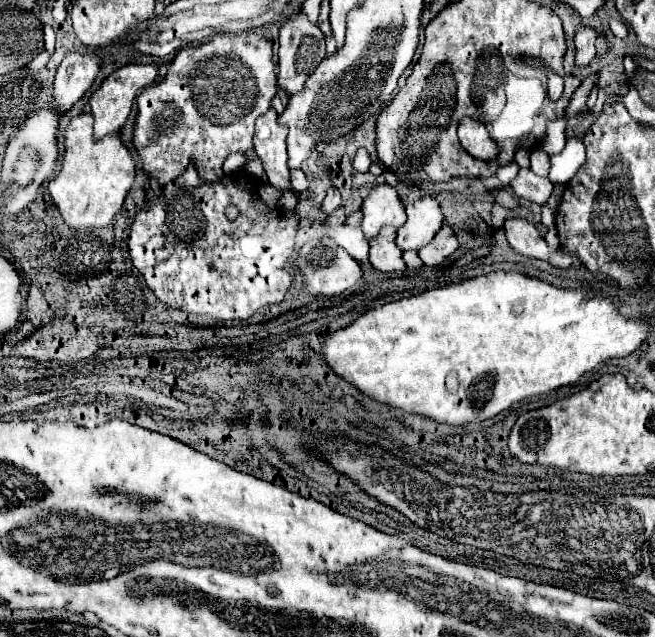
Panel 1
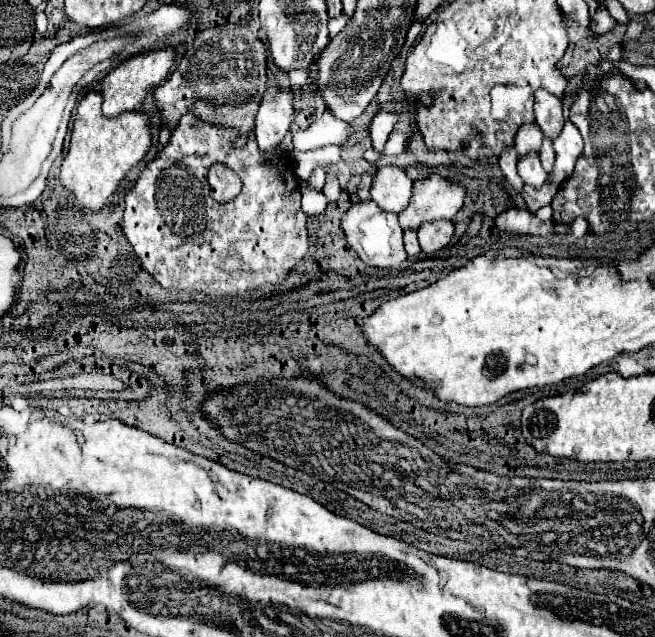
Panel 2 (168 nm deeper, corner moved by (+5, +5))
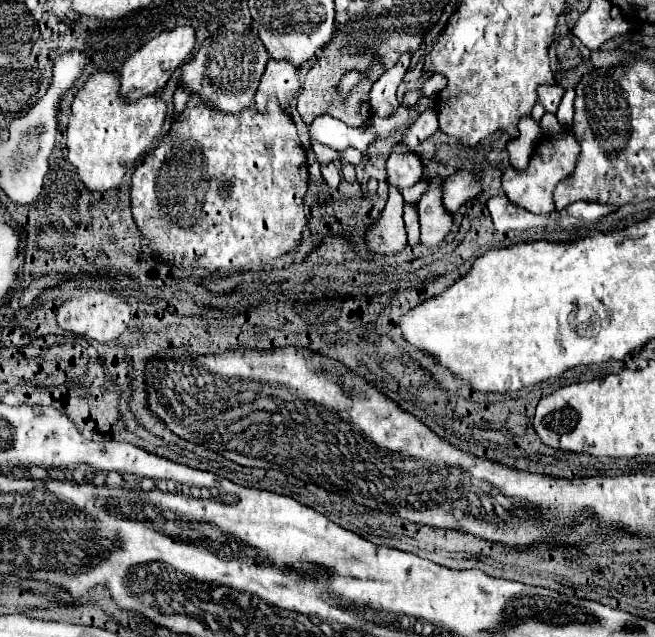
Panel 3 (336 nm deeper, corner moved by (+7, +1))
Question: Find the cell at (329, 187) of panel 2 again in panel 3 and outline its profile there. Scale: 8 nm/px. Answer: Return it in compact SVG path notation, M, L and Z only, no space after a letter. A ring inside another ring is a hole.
M332 162L326 164L326 166L322 166L322 178L324 178L324 182L326 182L332 190L338 190L338 184L340 184L340 180L342 180L338 168L336 168Z

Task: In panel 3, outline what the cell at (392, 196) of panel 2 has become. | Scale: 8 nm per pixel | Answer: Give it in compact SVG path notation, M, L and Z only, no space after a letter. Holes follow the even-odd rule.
M394 146L386 160L386 174L388 174L388 184L396 190L402 190L422 180L424 172L422 172L422 162L414 152L406 150L404 146Z

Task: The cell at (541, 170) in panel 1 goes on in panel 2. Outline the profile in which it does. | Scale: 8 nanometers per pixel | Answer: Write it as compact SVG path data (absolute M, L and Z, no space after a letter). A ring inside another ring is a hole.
M544 138L540 149L541 164L546 172L551 172L555 161L555 152L552 148L552 142L549 138Z

